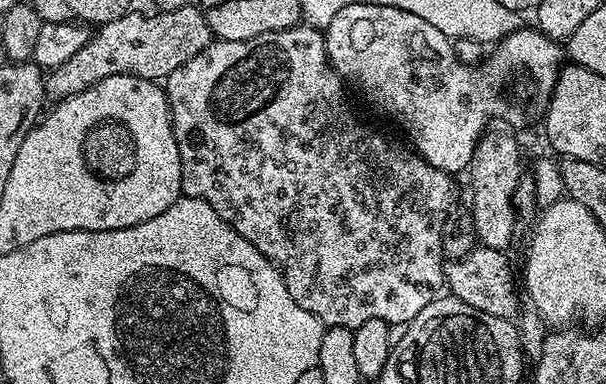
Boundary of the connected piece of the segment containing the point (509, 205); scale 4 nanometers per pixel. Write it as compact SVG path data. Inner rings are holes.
M488 129L484 132L468 168L468 175L474 178L470 183L468 206L476 221L476 233L481 246L506 251L513 241L516 224L514 194L522 174L522 151L518 148L517 137L510 131Z

